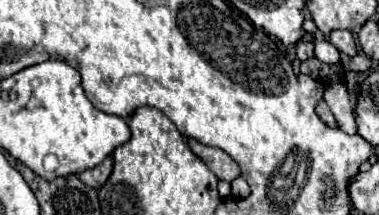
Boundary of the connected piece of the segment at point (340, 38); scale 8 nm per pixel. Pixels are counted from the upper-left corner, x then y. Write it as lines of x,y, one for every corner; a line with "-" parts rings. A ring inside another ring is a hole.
343,29
333,31
331,33
331,43
347,57
355,57
357,55
357,47
355,47
355,39
353,39
351,31
343,31

